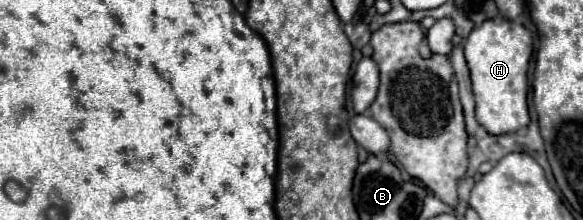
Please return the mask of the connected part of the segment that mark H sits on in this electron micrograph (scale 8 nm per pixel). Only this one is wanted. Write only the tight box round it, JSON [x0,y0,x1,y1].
[465,18,533,136]

